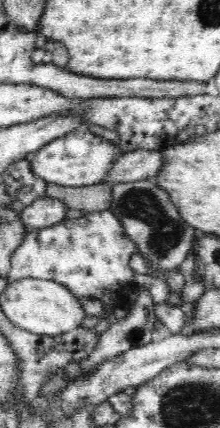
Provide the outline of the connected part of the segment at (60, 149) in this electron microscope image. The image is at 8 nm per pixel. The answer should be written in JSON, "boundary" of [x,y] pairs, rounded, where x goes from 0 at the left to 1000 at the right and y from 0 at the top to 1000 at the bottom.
{"boundary":[[[364,301],[250,325],[164,355],[164,371],[145,376],[145,400],[214,428],[259,430],[291,437],[382,437],[409,432],[464,432],[482,428],[518,381],[564,362],[545,339],[523,341],[455,315],[414,311],[395,301]]]}

